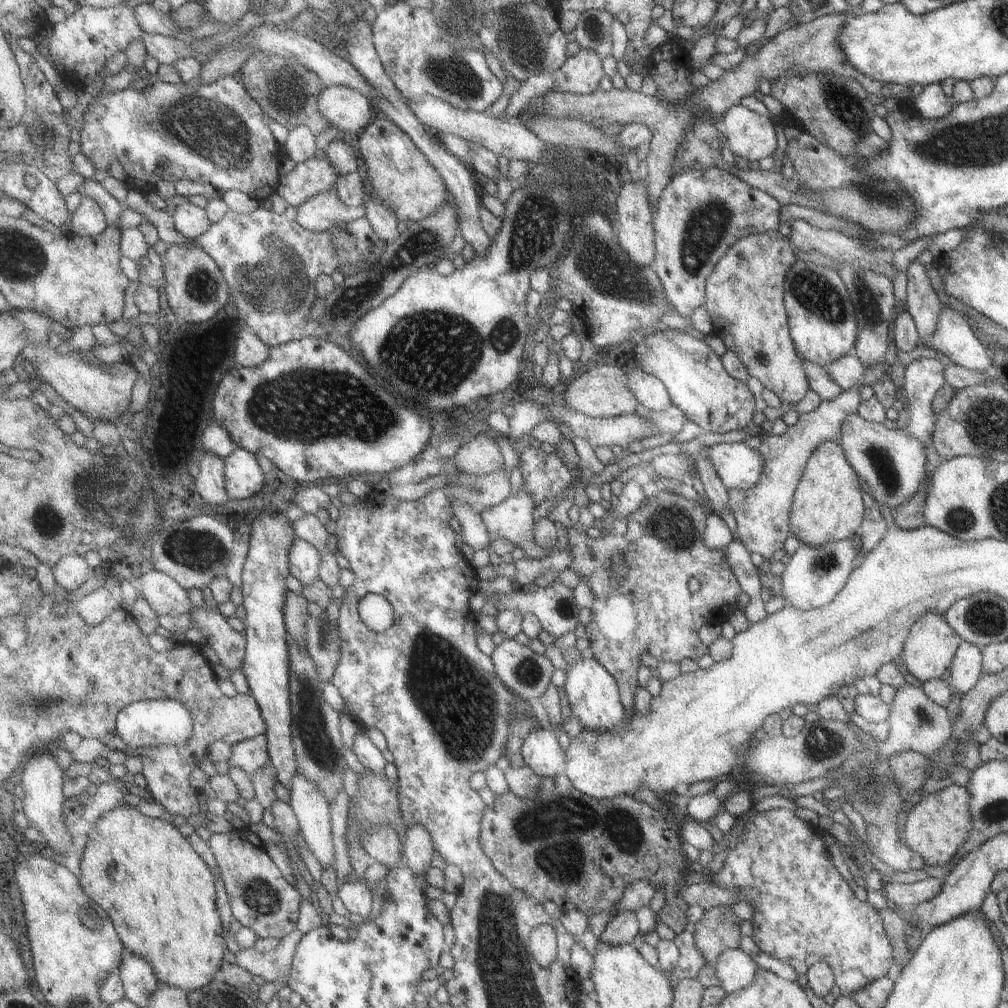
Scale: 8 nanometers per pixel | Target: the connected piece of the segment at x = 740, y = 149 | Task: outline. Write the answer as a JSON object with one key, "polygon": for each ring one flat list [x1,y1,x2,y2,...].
{"polygon":[[742,105,731,106,720,120,723,136,735,156,752,163,766,158,776,150,775,122]]}

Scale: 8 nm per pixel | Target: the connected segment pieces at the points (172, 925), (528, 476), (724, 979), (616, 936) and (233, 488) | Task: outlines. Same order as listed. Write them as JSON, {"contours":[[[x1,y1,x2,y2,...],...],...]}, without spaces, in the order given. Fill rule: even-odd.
{"contours":[[[118,805,112,812,105,814,89,832,87,848,82,854,81,868,83,874,81,876,81,883,88,896,91,896,110,913,116,928,119,930,119,935,124,941,125,948,150,961,150,964,153,964,154,970,162,983,182,987,191,993,192,991,198,991,199,989,208,987,216,980,219,980,217,975,221,972,224,958,226,958,226,952,230,951,228,950,228,946,226,946,224,921,221,910,218,908,218,888,216,888,216,878,214,878,215,868,210,868,208,866,209,862,206,862,206,859,201,854,198,854,198,851,190,842,188,832,188,829,173,826,170,822,144,816,142,812,134,810,134,807]],[[531,446,520,455,520,463,523,487,531,493,532,500,535,501,536,506,542,504,545,500,555,499,558,494,566,493,566,490,568,490,571,483,570,472,559,461,557,454,548,454]],[[740,949,723,950,713,964,720,979,720,986,734,994,750,986,756,978,759,966]],[[620,911,610,919,606,928,599,934,597,942,602,945,632,944,638,933,637,914,633,911]],[[246,448,237,450,225,459,226,490,232,500,246,500,256,494,264,494,267,489,266,472,262,470,258,458]]]}

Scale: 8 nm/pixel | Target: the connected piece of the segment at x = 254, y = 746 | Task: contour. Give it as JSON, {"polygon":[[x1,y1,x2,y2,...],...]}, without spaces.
{"polygon":[[264,734,235,744,228,764,254,774,271,762,269,738]]}

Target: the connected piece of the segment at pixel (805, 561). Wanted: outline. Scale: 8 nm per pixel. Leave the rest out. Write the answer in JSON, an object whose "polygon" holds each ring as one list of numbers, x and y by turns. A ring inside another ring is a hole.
{"polygon":[[852,537,832,541,823,544,822,547,801,543,779,576,782,580,782,593,779,595,786,598,785,606,813,609,828,604,846,584,850,573,854,570,852,560,862,552,862,548,862,541]]}

